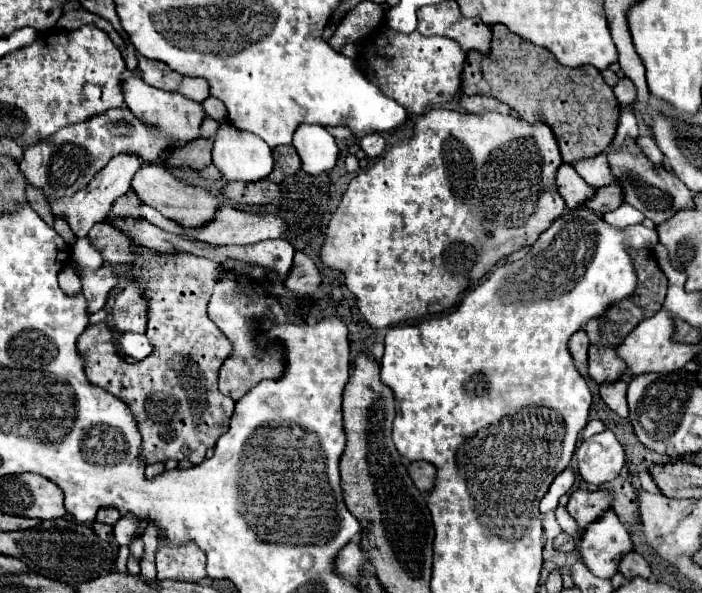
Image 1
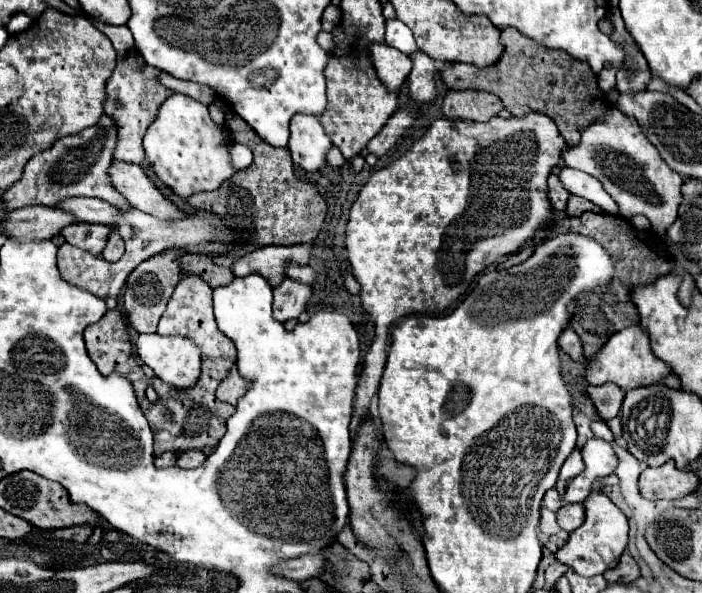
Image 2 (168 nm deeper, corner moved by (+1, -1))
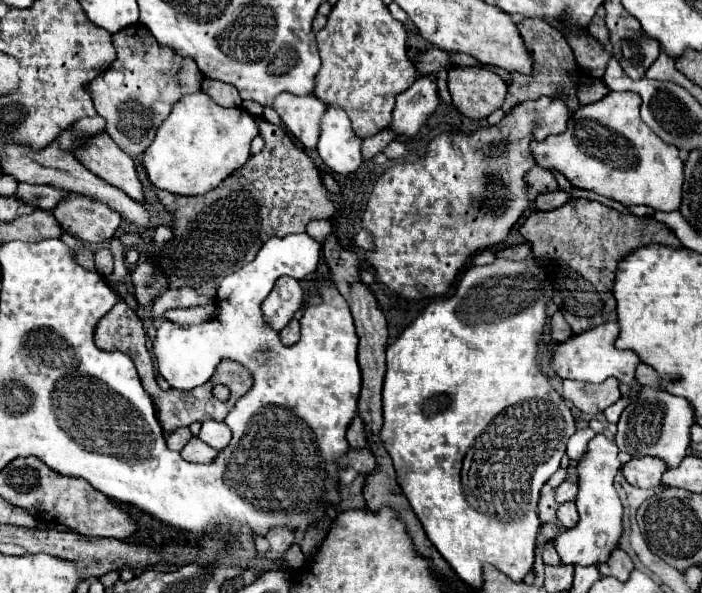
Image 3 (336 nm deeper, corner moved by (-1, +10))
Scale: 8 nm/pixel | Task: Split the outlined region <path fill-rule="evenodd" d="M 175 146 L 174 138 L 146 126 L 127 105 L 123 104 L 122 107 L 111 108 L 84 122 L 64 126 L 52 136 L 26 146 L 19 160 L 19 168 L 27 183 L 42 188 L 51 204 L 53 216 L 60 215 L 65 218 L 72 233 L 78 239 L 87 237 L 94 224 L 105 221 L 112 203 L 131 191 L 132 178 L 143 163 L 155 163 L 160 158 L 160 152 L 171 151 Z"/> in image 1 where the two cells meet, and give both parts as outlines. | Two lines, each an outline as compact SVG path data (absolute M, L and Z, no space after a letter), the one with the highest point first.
M123 104L84 122L64 126L52 136L26 146L19 160L19 168L27 183L42 188L46 197L54 200L72 196L84 189L94 175L118 154L132 154L141 158L143 163L155 163L160 158L160 152L171 151L175 146L174 138L146 126Z
M118 154L108 162L103 170L97 172L90 183L84 189L69 197L54 198L49 200L51 211L54 217L61 216L68 222L70 229L76 239L85 238L94 224L105 221L112 206L120 196L131 191L131 183L134 174L143 166L143 161L132 154Z

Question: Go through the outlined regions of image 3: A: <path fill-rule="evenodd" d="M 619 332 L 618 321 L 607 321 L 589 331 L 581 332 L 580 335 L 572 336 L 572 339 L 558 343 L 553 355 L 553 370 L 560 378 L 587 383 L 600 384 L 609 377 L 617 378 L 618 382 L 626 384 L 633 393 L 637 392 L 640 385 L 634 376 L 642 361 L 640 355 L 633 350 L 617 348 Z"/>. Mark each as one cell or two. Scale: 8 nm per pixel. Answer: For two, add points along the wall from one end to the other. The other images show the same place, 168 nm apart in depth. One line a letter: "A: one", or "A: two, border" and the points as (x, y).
A: one

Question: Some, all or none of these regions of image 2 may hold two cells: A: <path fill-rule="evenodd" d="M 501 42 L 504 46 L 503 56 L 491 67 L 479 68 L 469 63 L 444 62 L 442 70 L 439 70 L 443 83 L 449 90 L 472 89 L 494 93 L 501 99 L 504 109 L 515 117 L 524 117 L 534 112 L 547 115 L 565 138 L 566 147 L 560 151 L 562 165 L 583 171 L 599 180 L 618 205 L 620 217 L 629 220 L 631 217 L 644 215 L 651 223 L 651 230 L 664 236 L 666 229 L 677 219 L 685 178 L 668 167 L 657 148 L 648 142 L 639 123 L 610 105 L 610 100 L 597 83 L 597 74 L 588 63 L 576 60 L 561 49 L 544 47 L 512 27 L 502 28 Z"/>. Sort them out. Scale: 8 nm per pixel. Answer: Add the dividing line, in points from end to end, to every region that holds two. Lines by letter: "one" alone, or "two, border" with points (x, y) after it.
A: two, border (610, 105), (598, 119), (579, 130), (578, 142), (566, 146)

